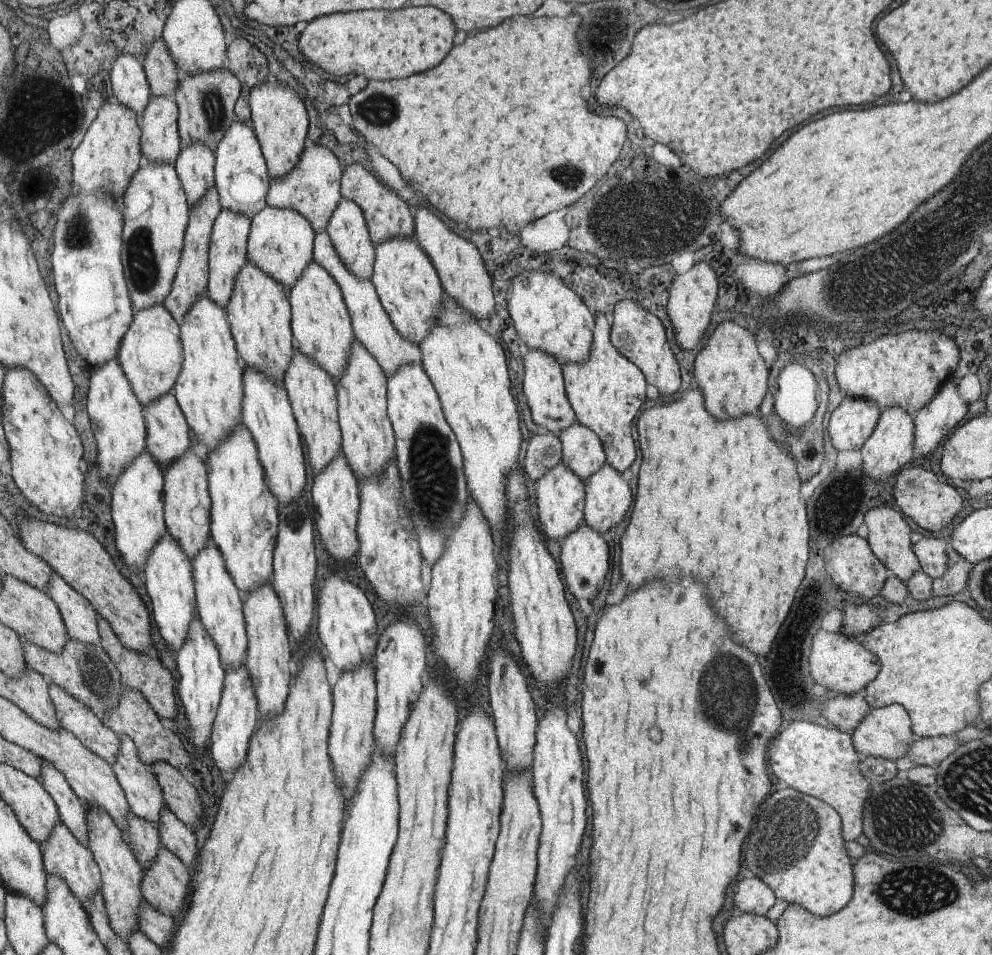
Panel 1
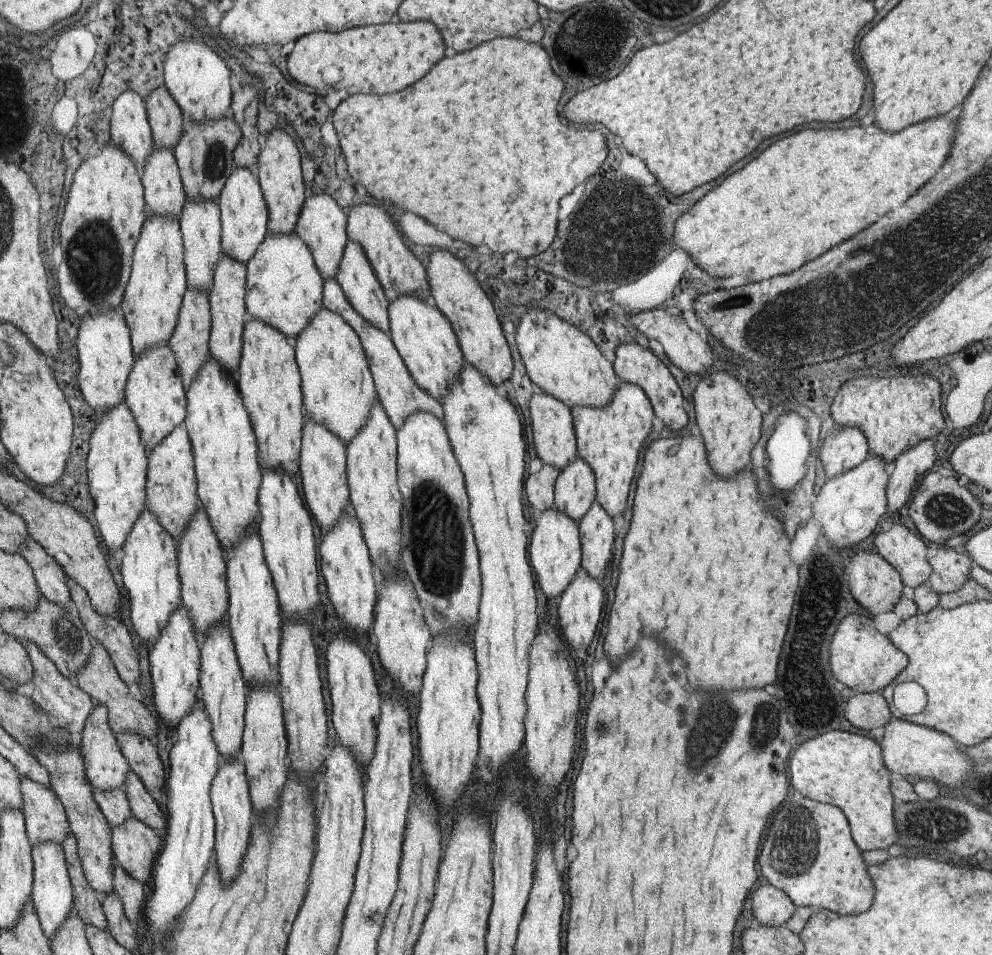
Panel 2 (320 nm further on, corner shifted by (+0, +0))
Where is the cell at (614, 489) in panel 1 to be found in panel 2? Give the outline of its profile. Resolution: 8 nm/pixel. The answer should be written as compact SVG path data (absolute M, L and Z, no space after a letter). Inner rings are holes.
M593 501L587 512L578 520L580 542L580 567L597 580L607 563L611 563L613 544L613 522L597 501Z

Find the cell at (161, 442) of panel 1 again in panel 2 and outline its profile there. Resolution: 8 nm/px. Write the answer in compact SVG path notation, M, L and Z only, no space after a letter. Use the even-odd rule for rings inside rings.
M183 425L175 427L156 447L149 453L148 462L148 510L155 514L159 524L176 537L181 538L188 520L195 513L195 477L191 458L191 440L187 440Z

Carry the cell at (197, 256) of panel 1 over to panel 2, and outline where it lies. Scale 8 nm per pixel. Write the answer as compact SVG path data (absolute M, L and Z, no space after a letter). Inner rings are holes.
M197 289L185 290L179 307L177 324L169 337L167 346L172 350L184 390L196 379L201 367L209 360L208 336L211 334L211 310L208 308L208 295Z

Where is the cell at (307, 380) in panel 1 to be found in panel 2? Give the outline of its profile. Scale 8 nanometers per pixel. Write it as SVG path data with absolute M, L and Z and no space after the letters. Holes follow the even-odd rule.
M311 419L305 423L303 442L300 444L299 472L304 489L305 504L312 514L313 520L321 530L330 531L339 522L343 510L347 510L347 487L345 486L345 456L340 438L329 432L325 426Z

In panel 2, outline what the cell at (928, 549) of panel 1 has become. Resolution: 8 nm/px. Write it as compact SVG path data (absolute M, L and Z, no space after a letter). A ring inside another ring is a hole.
M946 546L931 548L928 563L932 573L927 585L938 595L954 593L963 587L970 578L970 567L973 565L970 557Z

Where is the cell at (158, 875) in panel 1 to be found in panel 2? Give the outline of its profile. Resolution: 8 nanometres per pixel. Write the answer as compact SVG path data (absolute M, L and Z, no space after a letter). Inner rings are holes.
M132 815L111 827L115 866L121 867L142 885L152 874L153 858L157 858L161 846L155 831Z

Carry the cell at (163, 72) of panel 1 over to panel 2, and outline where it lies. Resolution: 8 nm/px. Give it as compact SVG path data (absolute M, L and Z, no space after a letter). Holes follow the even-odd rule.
M164 86L156 88L147 95L145 104L148 107L148 121L157 149L169 149L172 152L179 142L183 129L179 107Z

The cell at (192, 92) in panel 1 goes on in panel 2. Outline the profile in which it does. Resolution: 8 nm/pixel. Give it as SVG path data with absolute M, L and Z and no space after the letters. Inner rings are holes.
M232 116L206 121L203 125L182 119L183 129L172 152L183 181L187 201L211 201L221 194L231 172L231 152L240 139L239 127Z

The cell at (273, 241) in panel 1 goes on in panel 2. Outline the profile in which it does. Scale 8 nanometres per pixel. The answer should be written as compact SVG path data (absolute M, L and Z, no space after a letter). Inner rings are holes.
M295 234L269 235L247 262L246 317L263 321L290 339L304 330L321 310L321 276L308 246Z

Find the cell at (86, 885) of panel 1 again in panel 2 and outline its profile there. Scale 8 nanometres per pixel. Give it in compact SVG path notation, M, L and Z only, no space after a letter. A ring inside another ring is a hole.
M20 777L24 827L31 845L49 841L63 844L71 834L64 805L51 788Z

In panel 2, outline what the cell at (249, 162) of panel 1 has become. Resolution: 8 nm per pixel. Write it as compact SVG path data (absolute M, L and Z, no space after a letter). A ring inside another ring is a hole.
M234 168L215 203L220 209L220 248L223 254L247 265L268 232L268 209L255 173Z

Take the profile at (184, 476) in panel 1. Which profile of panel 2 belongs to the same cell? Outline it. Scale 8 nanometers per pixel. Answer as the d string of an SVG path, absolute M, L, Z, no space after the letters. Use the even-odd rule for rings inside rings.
M202 508L188 520L187 527L178 540L177 552L180 557L181 604L191 614L198 638L202 639L210 628L225 620L228 608L228 590L225 590L226 566L223 566L225 554L223 548L219 548L215 532Z

